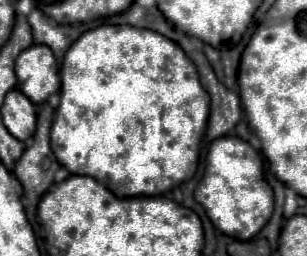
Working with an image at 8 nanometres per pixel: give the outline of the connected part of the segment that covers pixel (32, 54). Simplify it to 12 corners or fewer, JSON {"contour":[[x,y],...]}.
{"contour":[[44,44],[16,60],[18,88],[34,102],[60,90],[58,66]]}

